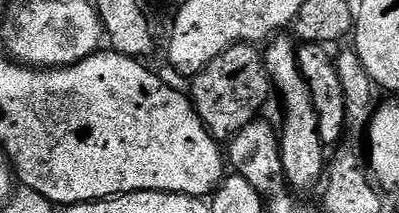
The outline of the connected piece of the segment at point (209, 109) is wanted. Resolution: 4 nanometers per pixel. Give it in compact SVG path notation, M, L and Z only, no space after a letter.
M238 43L236 47L225 49L221 57L194 76L192 83L195 84L189 90L189 98L207 126L207 132L216 141L230 141L238 131L256 122L258 115L255 114L262 109L267 94L270 96L273 91L260 48L249 43Z

